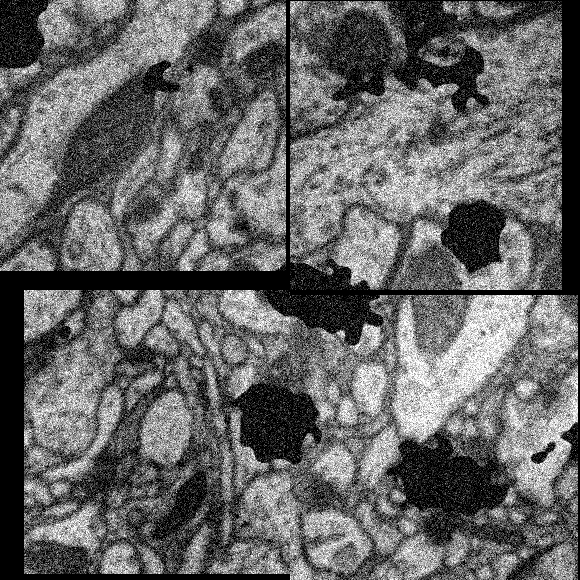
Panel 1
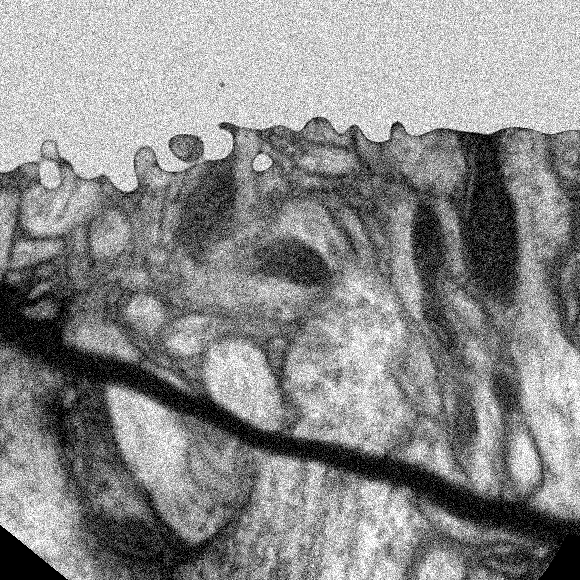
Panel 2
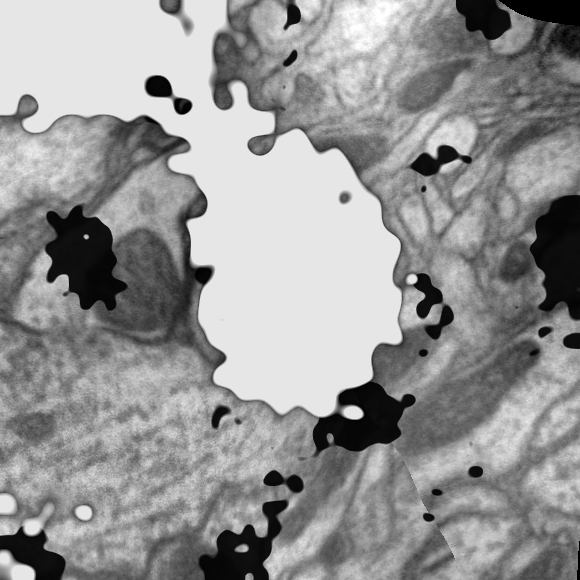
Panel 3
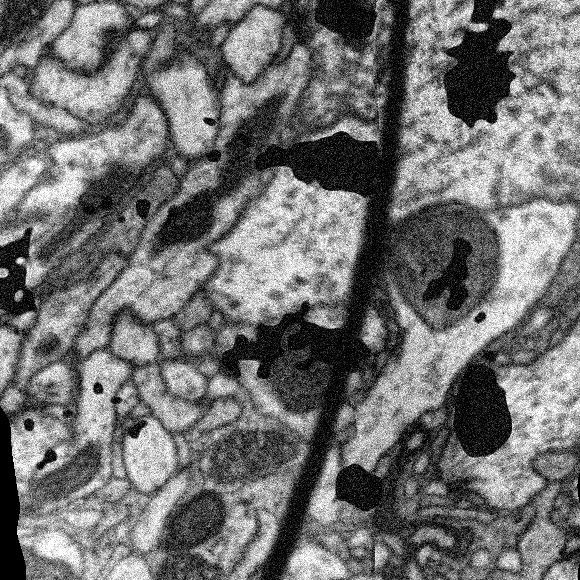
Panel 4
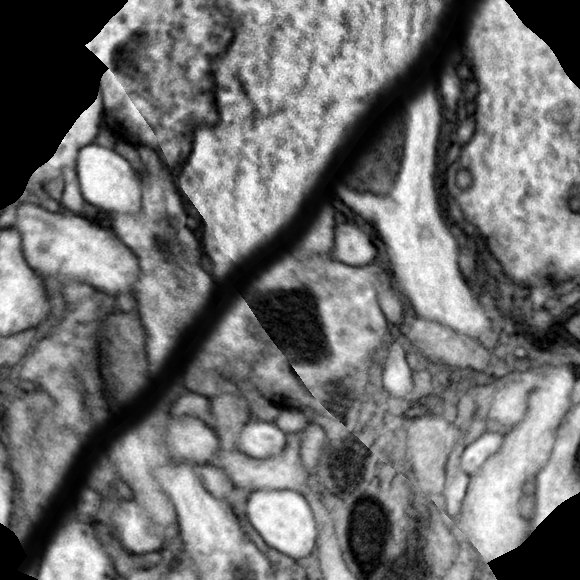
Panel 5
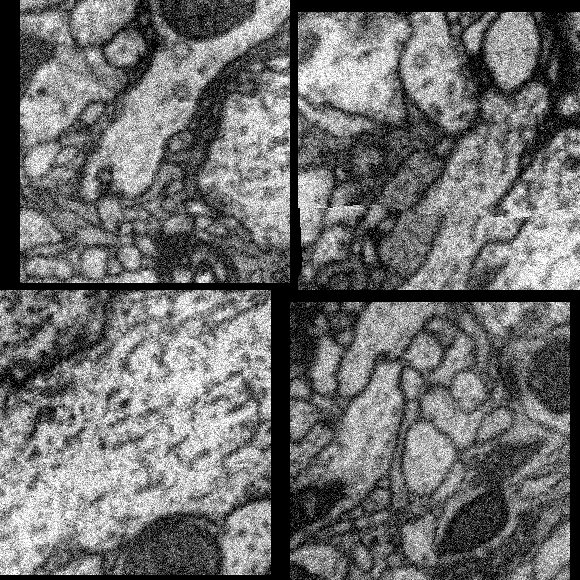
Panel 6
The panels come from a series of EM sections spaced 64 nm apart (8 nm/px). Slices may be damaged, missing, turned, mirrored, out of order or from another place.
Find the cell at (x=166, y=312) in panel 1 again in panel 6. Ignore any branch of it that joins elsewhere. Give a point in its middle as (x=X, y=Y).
(x=468, y=389)

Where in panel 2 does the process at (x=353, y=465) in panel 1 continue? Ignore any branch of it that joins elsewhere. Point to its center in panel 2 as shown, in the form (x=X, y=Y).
(x=109, y=235)

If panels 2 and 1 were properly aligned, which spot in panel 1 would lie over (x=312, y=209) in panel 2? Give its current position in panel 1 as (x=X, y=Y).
(x=225, y=314)

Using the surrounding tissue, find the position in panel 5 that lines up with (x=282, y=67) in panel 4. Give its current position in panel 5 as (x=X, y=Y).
(x=143, y=176)

